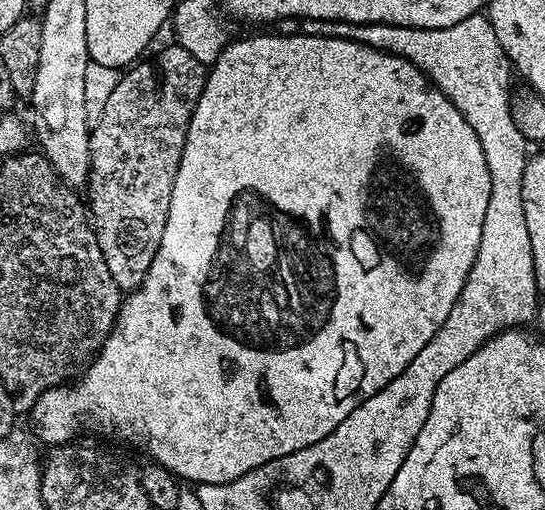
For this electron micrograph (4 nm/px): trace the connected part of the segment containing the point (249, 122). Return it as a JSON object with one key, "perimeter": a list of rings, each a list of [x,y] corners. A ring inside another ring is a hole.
{"perimeter":[[[276,31],[265,33],[262,37],[245,37],[242,41],[230,40],[221,54],[212,65],[208,66],[205,86],[197,100],[195,111],[189,120],[189,130],[185,140],[185,150],[181,156],[181,166],[175,179],[175,187],[171,191],[171,207],[167,215],[167,223],[163,227],[163,239],[159,243],[159,251],[155,251],[155,259],[143,279],[143,283],[136,291],[130,292],[127,299],[121,302],[121,312],[117,322],[113,324],[113,332],[105,340],[105,345],[100,353],[93,358],[92,365],[81,374],[76,383],[66,384],[64,387],[48,389],[39,395],[35,407],[31,410],[33,417],[33,429],[37,432],[38,442],[46,441],[46,446],[64,445],[72,442],[77,433],[77,428],[82,425],[93,433],[102,433],[113,441],[122,441],[133,449],[142,449],[150,462],[167,467],[177,478],[185,483],[197,485],[212,485],[223,483],[228,485],[235,479],[239,479],[252,469],[258,469],[261,465],[267,465],[270,461],[277,461],[280,457],[291,455],[303,447],[311,447],[319,443],[359,403],[371,399],[383,387],[393,385],[396,377],[401,372],[404,374],[409,369],[411,359],[431,343],[435,331],[443,327],[447,315],[451,315],[451,307],[457,304],[459,295],[465,286],[467,275],[475,263],[475,255],[479,251],[479,239],[483,233],[483,219],[487,215],[487,199],[490,195],[490,175],[487,171],[486,159],[475,131],[467,119],[452,105],[452,103],[436,88],[430,84],[429,78],[416,68],[407,58],[396,57],[393,53],[383,53],[379,49],[373,49],[358,41],[347,39],[331,39],[316,37],[301,32],[295,35],[281,35]]]}

